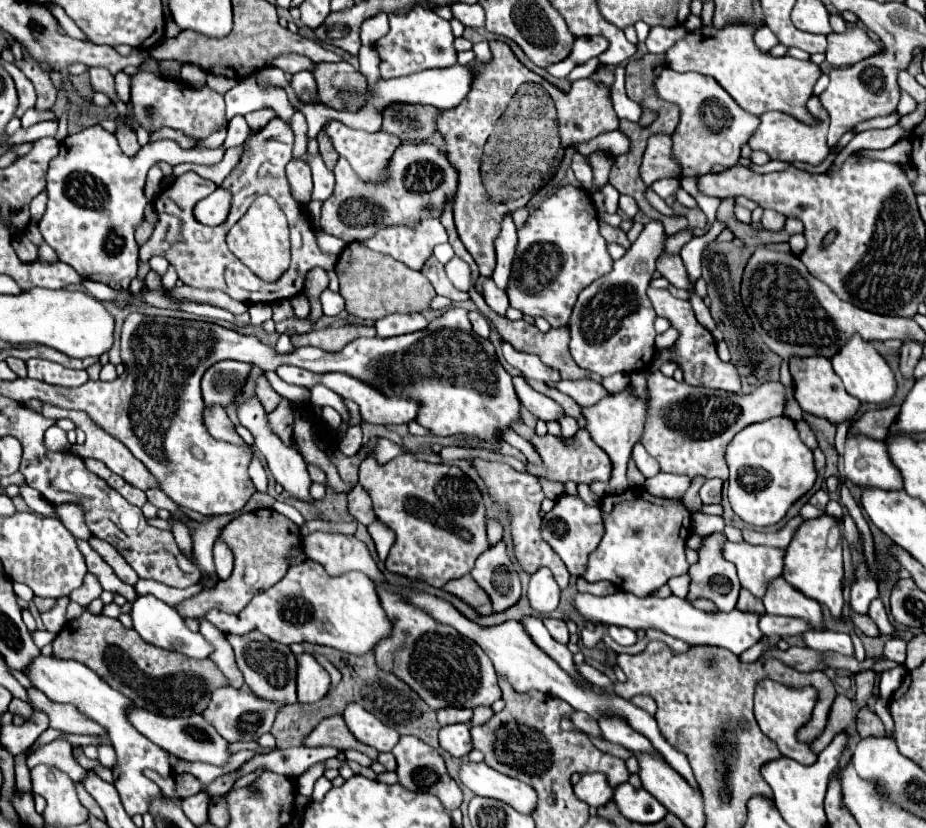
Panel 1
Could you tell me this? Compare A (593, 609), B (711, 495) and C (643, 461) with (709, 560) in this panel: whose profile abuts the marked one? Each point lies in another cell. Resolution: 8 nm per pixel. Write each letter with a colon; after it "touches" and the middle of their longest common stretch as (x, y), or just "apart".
A: touches (726, 611)
B: apart
C: apart

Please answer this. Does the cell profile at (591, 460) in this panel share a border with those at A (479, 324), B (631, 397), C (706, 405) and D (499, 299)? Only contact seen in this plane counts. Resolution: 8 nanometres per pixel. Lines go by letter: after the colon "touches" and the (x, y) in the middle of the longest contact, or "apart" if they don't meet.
A: apart
B: touches (602, 449)
C: apart
D: apart

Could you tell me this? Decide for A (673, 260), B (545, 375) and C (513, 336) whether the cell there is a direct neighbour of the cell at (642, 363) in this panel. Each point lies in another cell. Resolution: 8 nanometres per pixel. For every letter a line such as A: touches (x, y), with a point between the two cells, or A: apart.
A: touches (657, 259)
B: apart
C: touches (572, 356)

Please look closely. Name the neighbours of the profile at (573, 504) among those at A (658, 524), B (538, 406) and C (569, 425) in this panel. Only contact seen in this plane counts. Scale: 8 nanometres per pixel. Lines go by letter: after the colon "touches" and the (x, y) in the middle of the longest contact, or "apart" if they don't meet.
A: touches (598, 542)
B: apart
C: apart

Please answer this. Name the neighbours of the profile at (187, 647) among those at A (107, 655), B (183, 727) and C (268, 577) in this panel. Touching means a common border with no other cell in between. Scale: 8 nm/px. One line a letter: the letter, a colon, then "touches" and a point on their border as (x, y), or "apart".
A: touches (147, 641)
B: apart
C: touches (178, 612)

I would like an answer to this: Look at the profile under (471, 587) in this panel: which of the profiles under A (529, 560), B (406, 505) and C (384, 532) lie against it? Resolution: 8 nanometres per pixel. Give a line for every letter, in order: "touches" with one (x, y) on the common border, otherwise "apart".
A: apart
B: touches (455, 578)
C: apart

